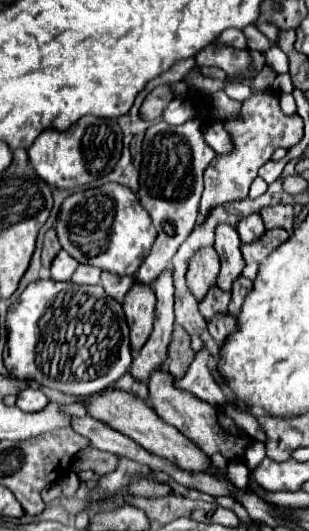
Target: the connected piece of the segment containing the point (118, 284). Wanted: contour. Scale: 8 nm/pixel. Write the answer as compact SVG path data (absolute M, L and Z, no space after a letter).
M101 272L101 286L117 302L123 302L125 294L131 290L133 284L135 284L135 278L125 278L125 276L117 276L111 272Z

